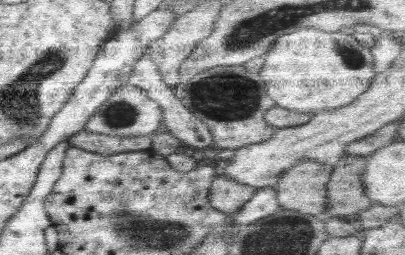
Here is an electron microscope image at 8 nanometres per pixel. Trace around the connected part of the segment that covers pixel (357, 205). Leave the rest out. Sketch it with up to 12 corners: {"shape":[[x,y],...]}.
{"shape":[[346,155],[326,184],[323,218],[351,220],[374,203],[361,180],[367,157]]}

